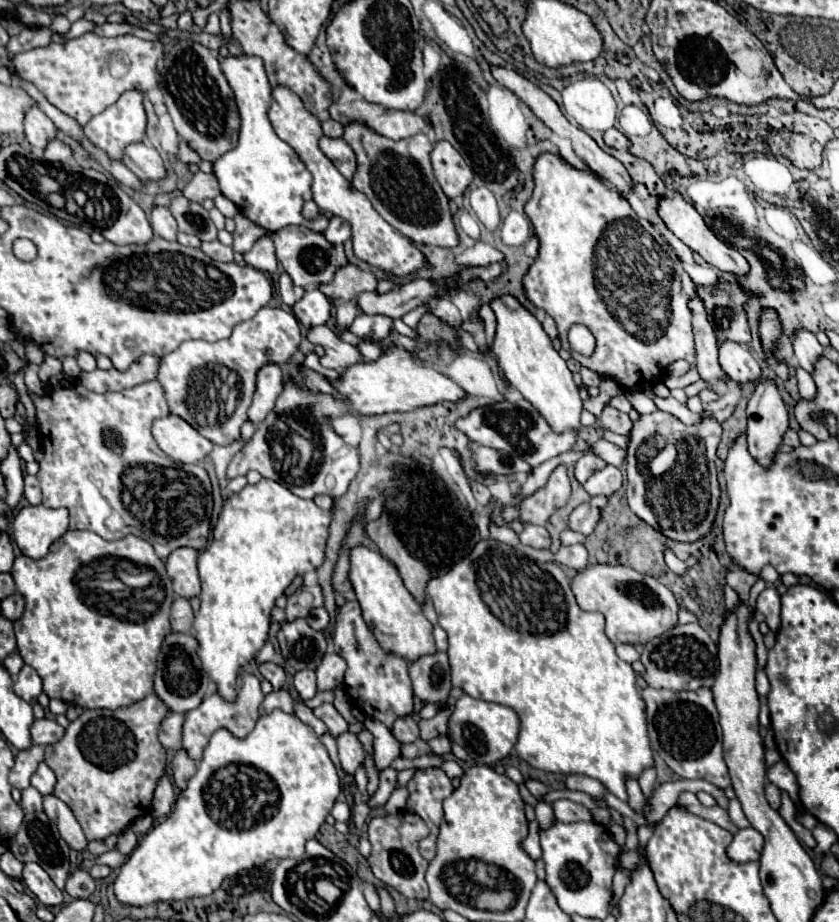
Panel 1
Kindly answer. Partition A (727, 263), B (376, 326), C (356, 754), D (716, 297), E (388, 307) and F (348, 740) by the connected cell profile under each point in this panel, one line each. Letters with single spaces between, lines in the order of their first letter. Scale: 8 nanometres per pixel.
A
B
C F
D
E

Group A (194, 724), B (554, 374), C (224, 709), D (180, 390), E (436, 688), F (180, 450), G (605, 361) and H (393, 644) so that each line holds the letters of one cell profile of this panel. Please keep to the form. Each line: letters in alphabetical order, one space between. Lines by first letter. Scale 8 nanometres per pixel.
A C
B
D
E
F
G
H

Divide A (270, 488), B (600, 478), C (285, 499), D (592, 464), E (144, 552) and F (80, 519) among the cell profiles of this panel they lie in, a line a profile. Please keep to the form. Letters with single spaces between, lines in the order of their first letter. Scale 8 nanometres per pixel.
A C
B
D
E
F

